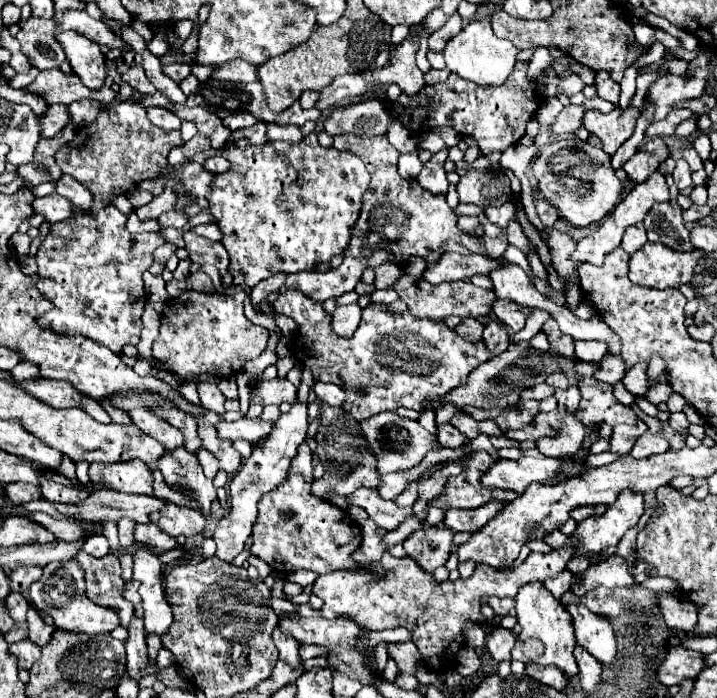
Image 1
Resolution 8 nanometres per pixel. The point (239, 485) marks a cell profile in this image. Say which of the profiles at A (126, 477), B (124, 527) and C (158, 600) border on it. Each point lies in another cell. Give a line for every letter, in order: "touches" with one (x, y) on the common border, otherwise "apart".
A: apart
B: apart
C: apart

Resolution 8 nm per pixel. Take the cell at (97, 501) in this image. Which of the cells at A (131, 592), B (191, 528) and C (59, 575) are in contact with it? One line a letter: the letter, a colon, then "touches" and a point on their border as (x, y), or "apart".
A: apart
B: touches (156, 511)
C: apart

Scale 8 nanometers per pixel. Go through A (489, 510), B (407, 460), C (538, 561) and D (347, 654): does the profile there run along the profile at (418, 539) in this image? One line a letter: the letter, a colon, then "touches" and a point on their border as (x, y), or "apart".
A: touches (447, 527)
B: apart
C: touches (419, 566)
D: apart

